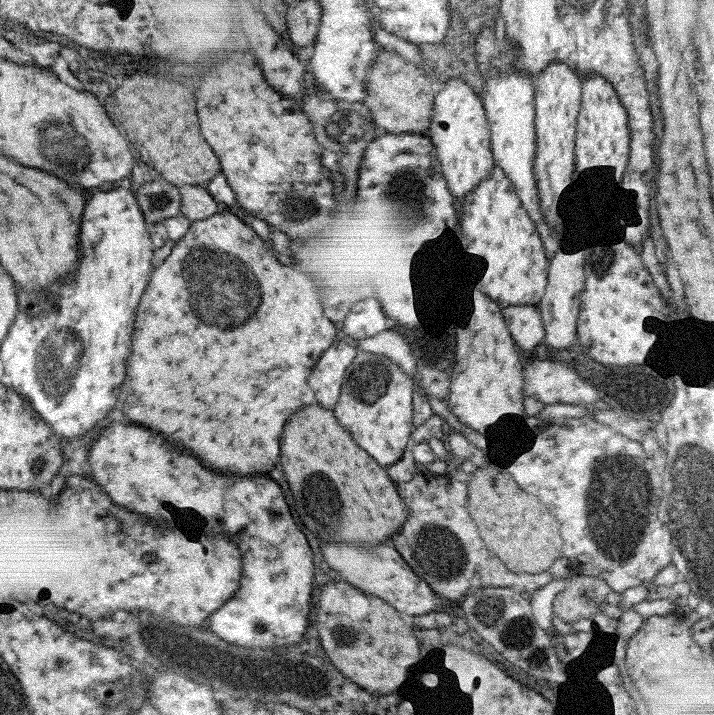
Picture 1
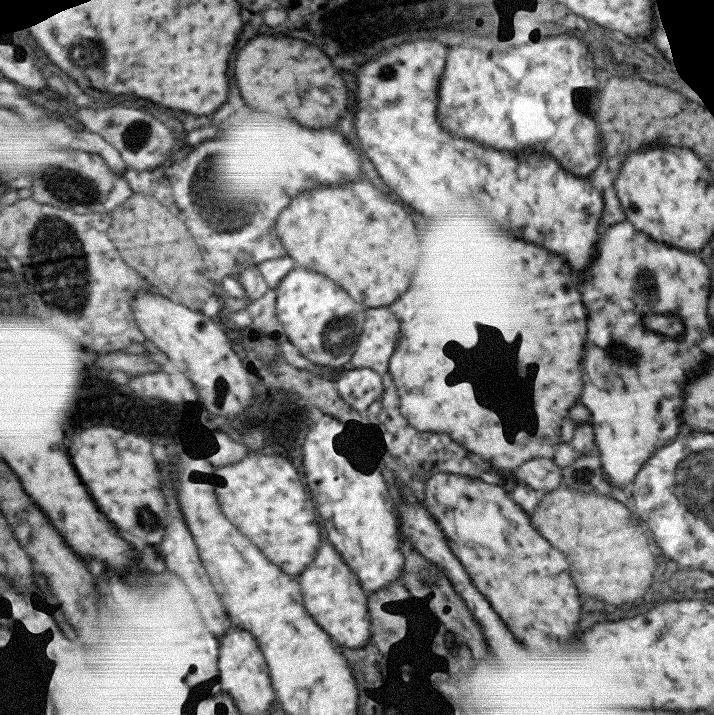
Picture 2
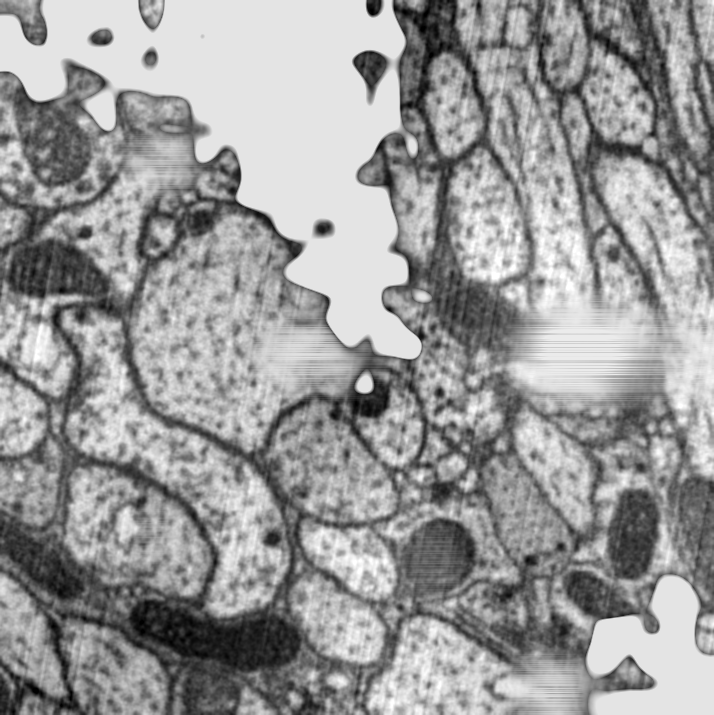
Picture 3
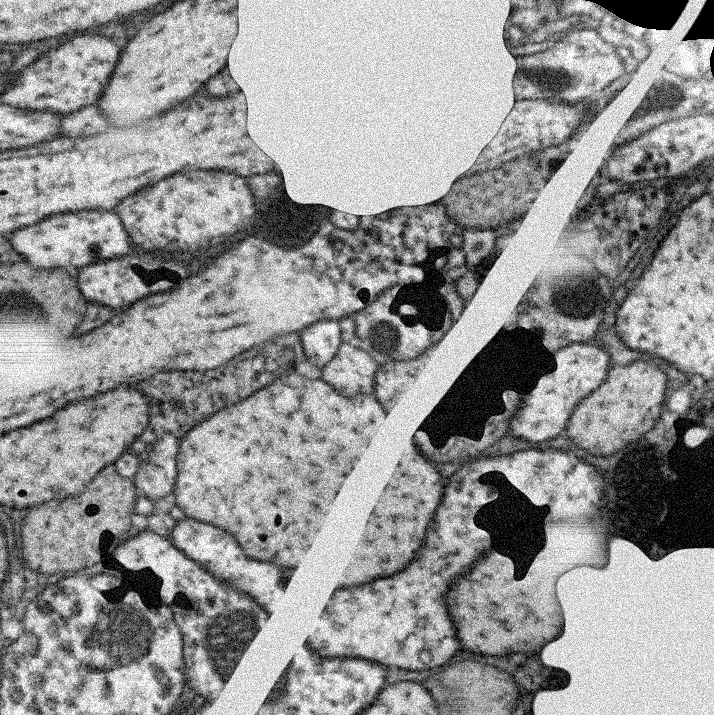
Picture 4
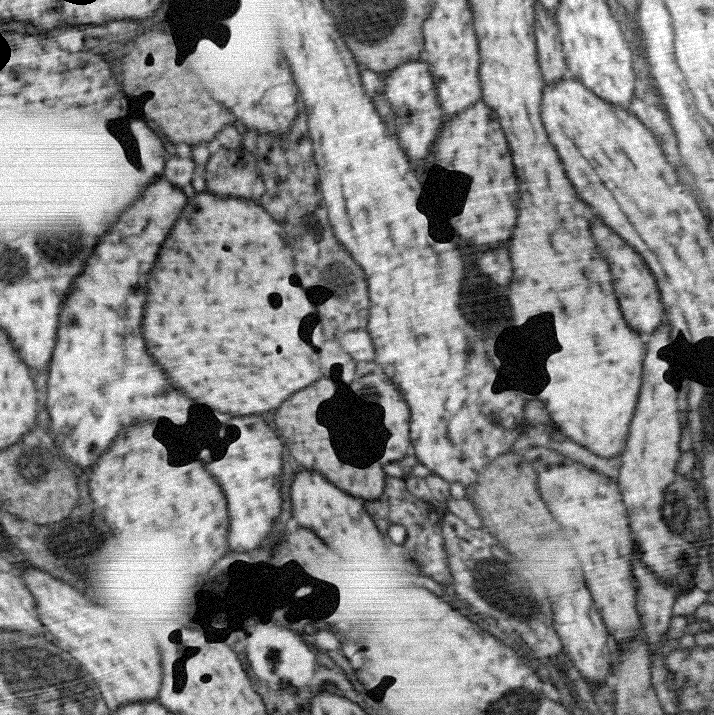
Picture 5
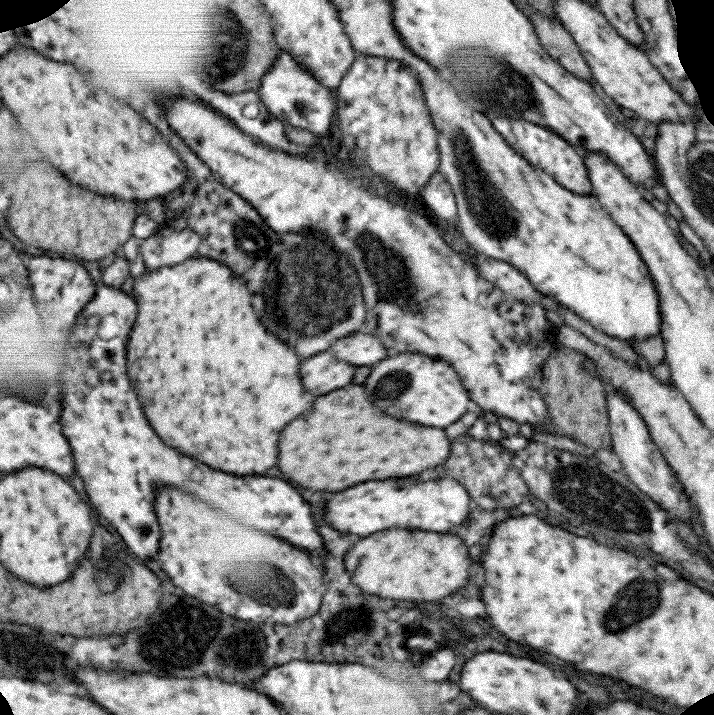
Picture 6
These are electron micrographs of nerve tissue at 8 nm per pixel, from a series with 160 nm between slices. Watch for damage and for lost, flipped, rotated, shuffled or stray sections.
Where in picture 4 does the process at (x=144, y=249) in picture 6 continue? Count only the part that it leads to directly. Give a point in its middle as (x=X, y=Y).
(x=157, y=473)

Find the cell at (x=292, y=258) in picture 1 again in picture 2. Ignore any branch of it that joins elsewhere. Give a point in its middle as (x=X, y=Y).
(x=425, y=457)

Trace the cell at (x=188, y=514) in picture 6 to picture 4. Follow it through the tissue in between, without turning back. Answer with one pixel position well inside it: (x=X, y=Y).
(x=514, y=598)

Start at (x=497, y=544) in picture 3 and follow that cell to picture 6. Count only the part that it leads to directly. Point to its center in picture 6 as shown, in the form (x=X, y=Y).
(x=487, y=471)

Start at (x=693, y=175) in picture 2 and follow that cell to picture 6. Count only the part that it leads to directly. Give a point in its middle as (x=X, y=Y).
(x=39, y=523)

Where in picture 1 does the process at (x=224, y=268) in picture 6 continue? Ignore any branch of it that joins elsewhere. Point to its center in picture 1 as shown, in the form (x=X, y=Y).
(x=228, y=333)

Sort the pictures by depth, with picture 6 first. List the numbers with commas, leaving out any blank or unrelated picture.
6, 5, 4, 3, 2, 1

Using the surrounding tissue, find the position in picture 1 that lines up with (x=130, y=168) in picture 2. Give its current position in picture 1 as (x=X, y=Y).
(x=531, y=600)

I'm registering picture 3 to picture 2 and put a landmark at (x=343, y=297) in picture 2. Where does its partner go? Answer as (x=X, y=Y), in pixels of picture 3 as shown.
(x=358, y=430)

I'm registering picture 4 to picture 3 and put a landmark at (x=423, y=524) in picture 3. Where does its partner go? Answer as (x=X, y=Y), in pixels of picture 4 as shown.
(x=543, y=309)

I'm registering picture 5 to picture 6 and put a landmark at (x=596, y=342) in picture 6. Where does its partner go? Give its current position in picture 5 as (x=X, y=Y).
(x=558, y=456)

